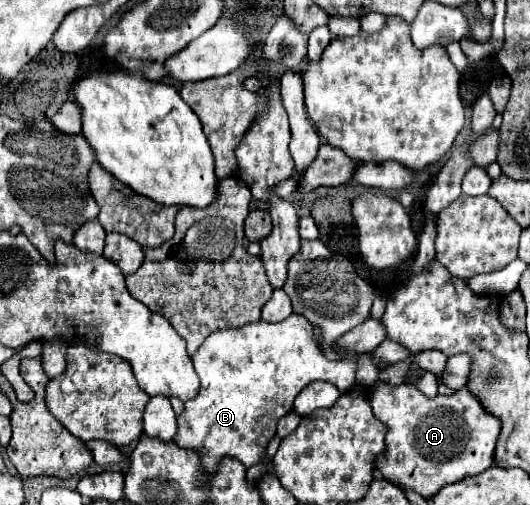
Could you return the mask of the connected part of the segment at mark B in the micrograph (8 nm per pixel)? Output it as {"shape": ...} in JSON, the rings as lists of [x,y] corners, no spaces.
{"shape":[[[290,315],[280,323],[256,321],[240,329],[214,331],[200,345],[200,351],[192,355],[194,369],[200,377],[200,391],[196,399],[184,403],[186,409],[182,415],[178,415],[178,433],[174,443],[180,447],[196,449],[202,455],[202,465],[208,471],[214,471],[216,463],[224,455],[232,455],[240,459],[246,467],[260,463],[264,459],[266,445],[276,435],[278,419],[292,411],[292,403],[296,395],[310,381],[328,381],[342,393],[356,383],[356,359],[348,357],[340,361],[330,361],[320,351],[322,349],[314,339],[314,327],[302,315]]]}

